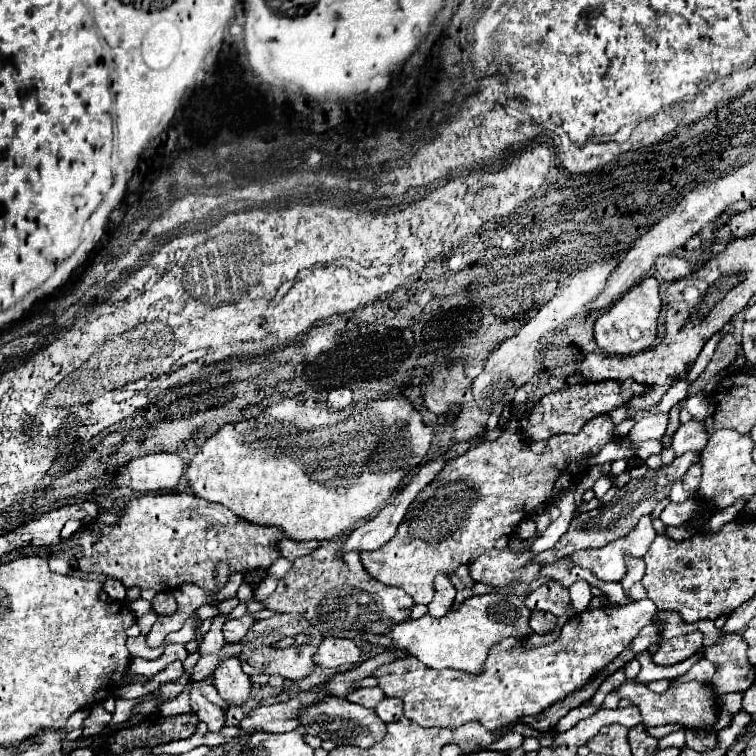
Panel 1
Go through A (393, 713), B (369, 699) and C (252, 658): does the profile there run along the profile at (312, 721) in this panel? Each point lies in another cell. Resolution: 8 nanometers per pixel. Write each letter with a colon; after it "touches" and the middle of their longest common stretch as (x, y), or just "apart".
A: touches (379, 717)
B: touches (360, 704)
C: apart

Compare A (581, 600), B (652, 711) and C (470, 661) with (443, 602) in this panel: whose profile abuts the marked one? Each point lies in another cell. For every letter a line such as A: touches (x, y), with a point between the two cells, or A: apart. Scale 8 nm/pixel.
A: apart
B: apart
C: touches (439, 617)

